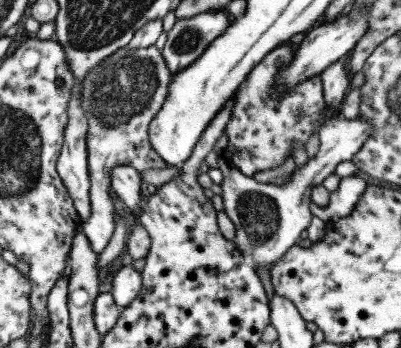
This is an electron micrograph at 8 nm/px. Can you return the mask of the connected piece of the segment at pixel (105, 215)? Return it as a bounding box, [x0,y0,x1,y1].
[82,45,171,254]

